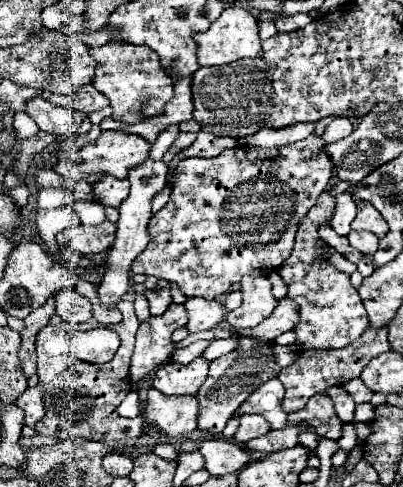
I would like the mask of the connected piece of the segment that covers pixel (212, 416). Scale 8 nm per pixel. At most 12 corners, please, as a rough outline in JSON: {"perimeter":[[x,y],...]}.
{"perimeter":[[221,327],[189,334],[231,338],[240,349],[214,359],[196,393],[198,429],[222,433],[232,413],[280,367],[270,341]]}

